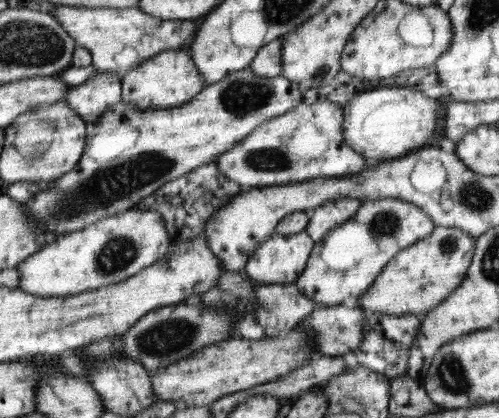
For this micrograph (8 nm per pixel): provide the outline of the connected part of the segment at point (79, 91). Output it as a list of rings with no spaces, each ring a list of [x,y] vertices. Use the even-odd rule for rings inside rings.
[[[98,72],[81,85],[71,85],[66,102],[85,121],[98,121],[109,107],[120,103],[123,92],[121,75],[115,72]]]

